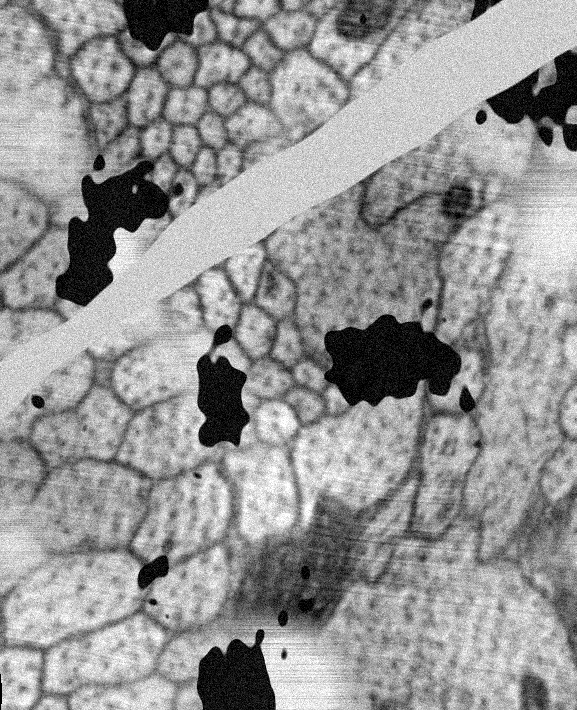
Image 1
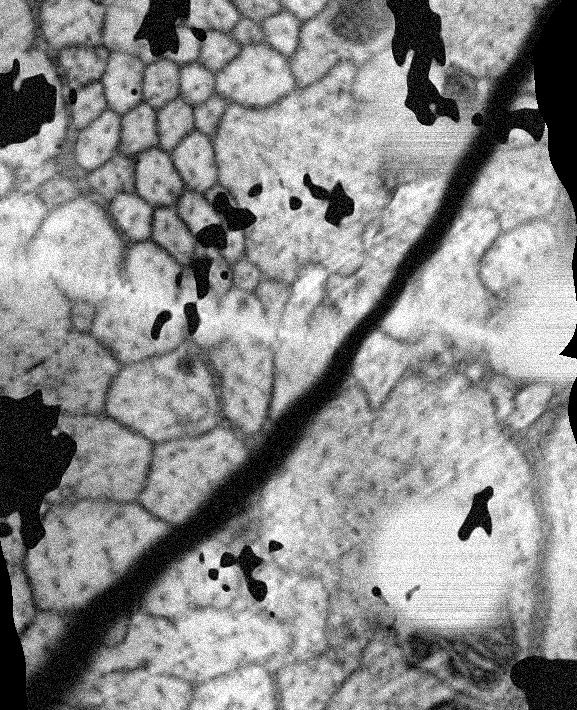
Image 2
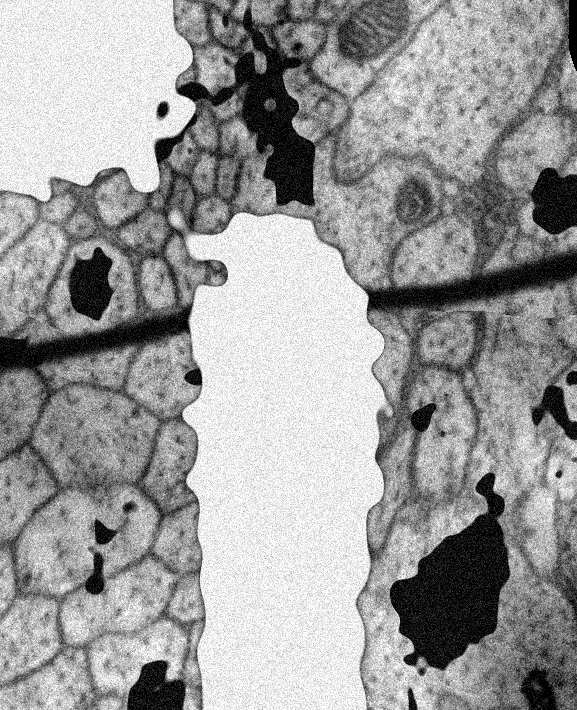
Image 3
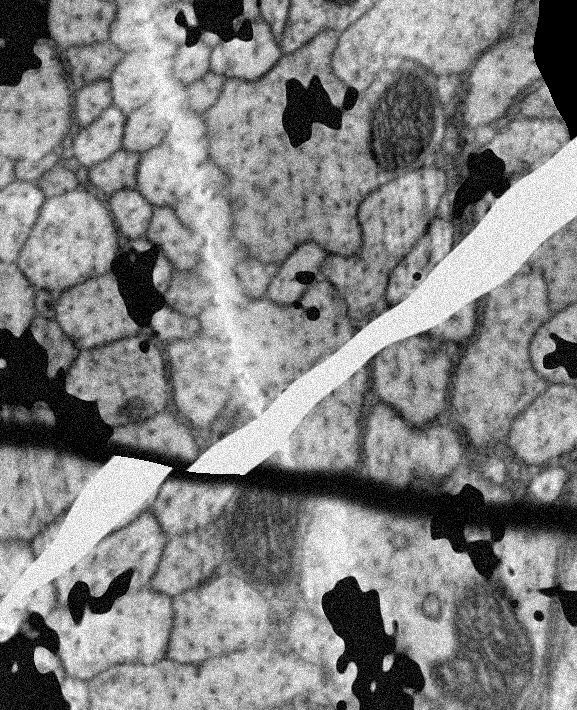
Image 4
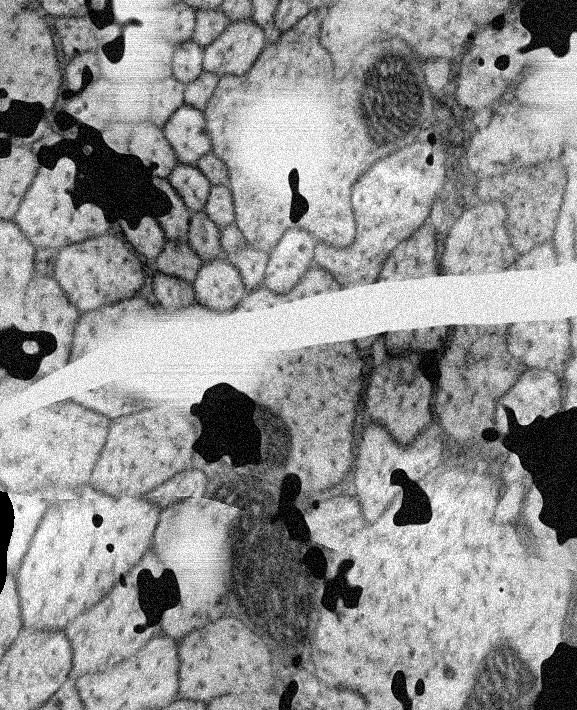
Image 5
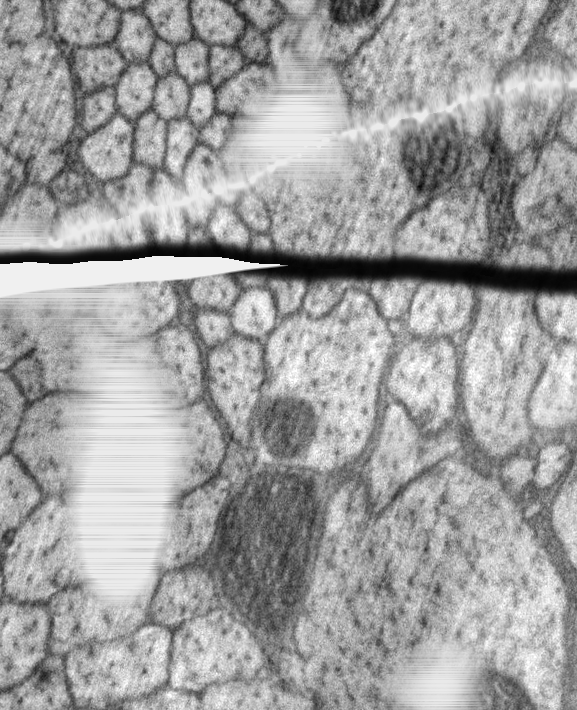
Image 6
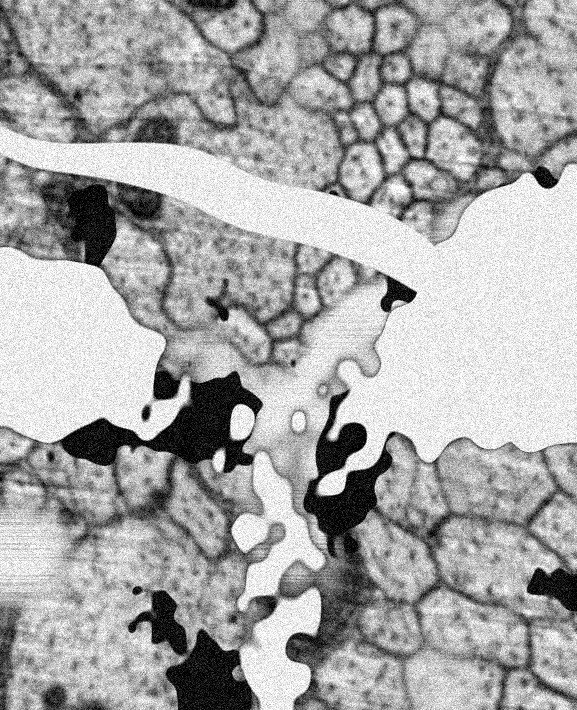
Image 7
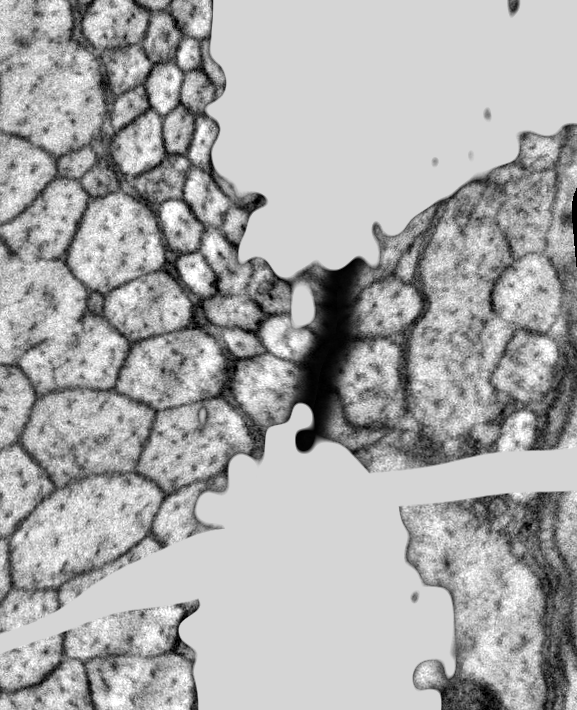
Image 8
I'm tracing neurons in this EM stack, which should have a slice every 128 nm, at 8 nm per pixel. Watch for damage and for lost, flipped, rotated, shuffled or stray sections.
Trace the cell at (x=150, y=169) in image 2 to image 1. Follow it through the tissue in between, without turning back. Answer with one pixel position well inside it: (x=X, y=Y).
(x=220, y=304)

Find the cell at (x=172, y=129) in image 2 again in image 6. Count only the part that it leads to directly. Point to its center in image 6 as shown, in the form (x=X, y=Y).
(x=182, y=136)

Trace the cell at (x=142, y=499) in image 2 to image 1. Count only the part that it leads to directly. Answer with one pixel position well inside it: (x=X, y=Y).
(x=184, y=514)

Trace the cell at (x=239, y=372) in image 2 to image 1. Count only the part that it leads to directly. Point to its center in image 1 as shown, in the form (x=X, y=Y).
(x=263, y=478)

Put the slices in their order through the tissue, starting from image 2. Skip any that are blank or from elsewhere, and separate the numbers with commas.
2, 4, 5, 6, 8, 7, 3, 1

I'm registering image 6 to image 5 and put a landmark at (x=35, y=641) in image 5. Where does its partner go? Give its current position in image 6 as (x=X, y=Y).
(x=17, y=603)

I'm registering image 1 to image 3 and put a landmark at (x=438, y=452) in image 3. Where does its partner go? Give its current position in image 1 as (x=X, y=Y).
(x=441, y=473)

